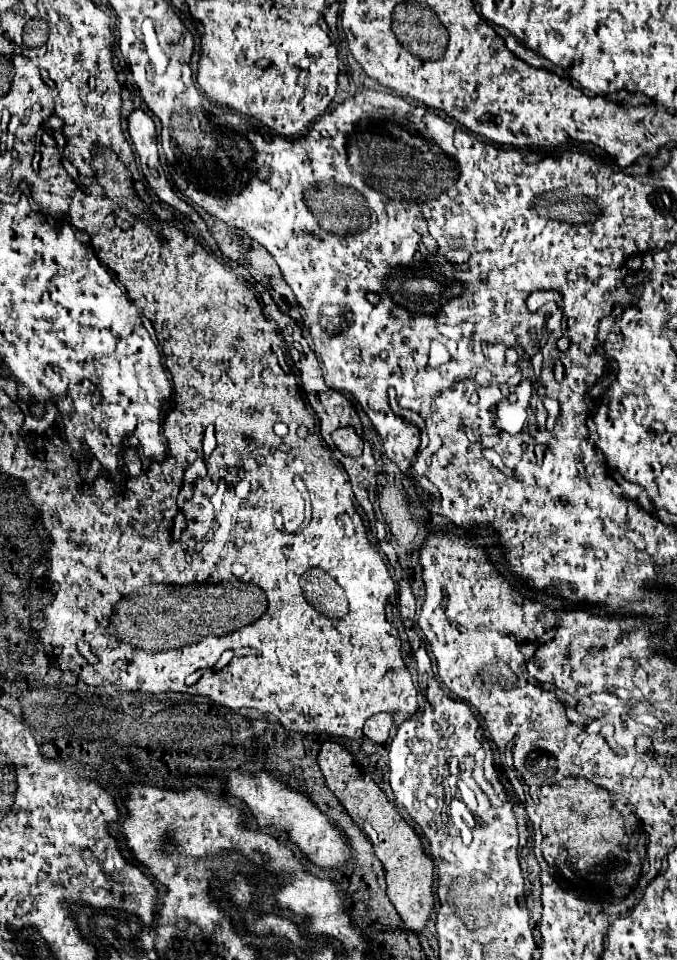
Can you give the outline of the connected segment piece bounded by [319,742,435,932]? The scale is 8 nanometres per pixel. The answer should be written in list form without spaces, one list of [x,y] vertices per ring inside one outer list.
[[[323,742],[319,752],[319,768],[325,776],[327,788],[339,798],[339,802],[347,808],[349,816],[363,828],[363,822],[369,822],[377,834],[379,842],[373,844],[375,856],[383,862],[387,872],[387,896],[397,908],[403,924],[411,932],[421,932],[431,916],[435,906],[433,898],[433,862],[425,856],[419,838],[415,836],[413,828],[399,816],[397,808],[387,800],[385,792],[365,776],[355,758],[337,742]]]

